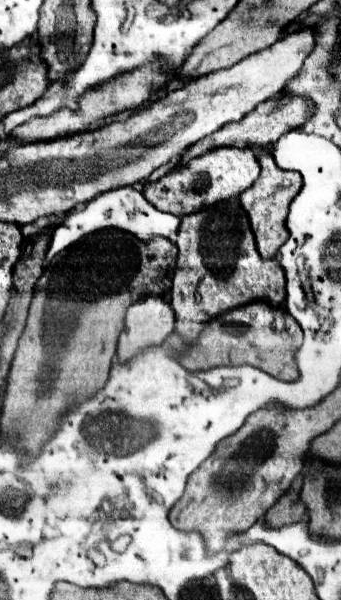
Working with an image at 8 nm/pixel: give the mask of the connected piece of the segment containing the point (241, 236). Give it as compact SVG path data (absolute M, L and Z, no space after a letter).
M238 199L184 215L180 225L182 231L178 229L176 237L180 253L172 279L172 307L176 311L176 333L182 335L182 339L196 339L202 331L202 323L242 303L264 299L272 305L280 305L286 287L284 269L276 257L264 259L256 251L248 213Z

